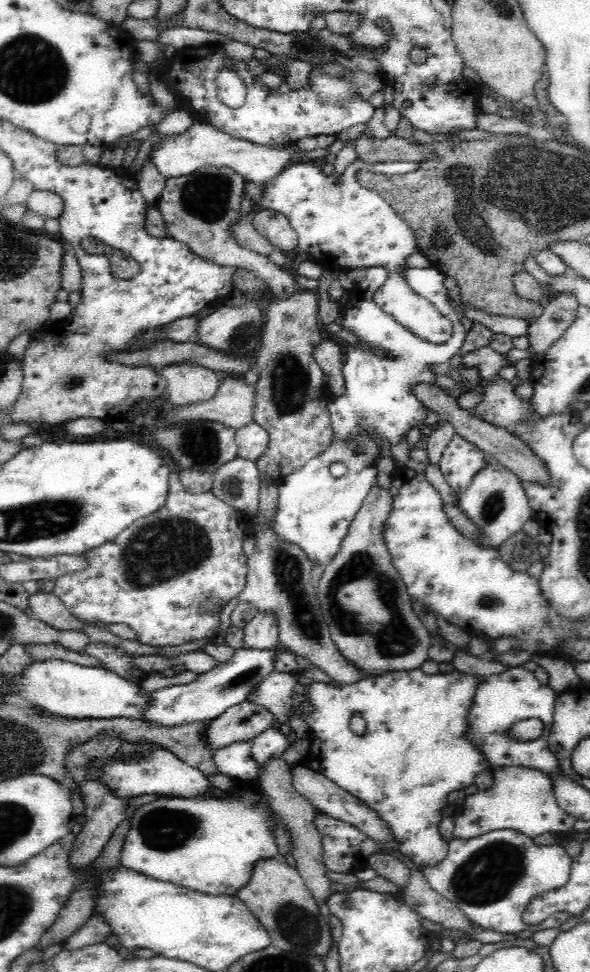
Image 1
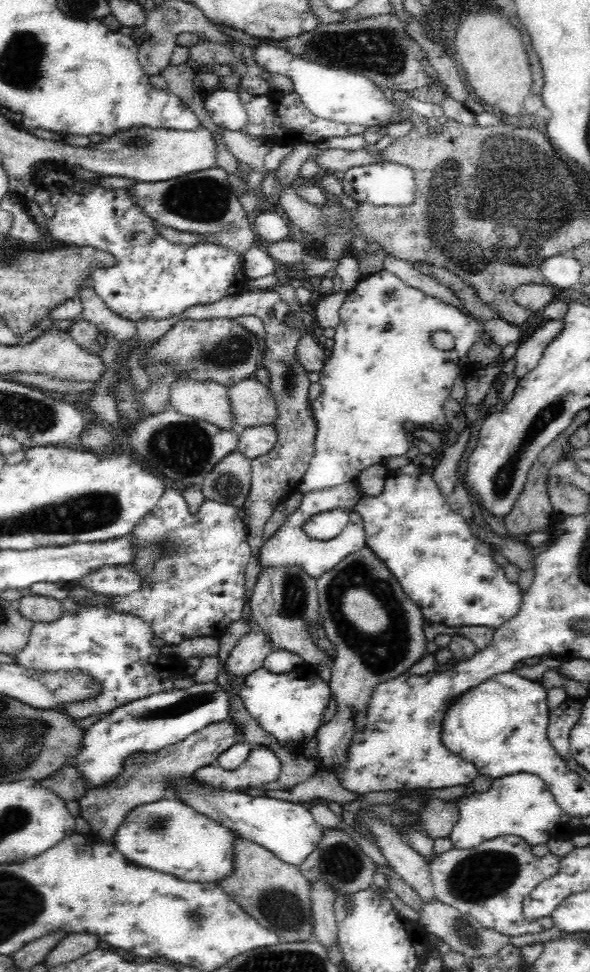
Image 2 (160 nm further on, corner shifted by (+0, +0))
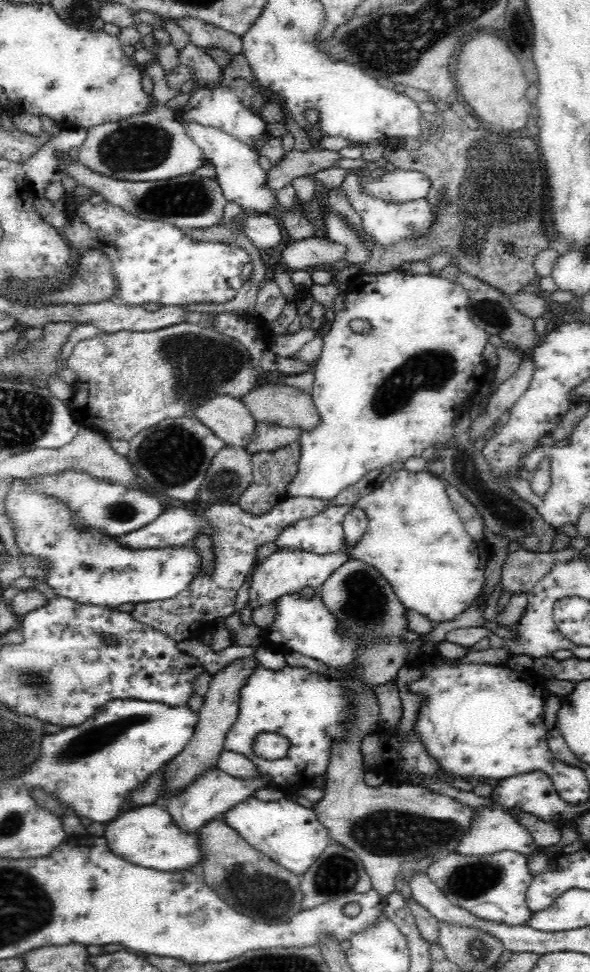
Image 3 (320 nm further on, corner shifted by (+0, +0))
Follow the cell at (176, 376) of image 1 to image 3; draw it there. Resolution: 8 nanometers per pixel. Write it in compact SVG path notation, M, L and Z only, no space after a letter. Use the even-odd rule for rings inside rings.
M227 393L209 397L197 405L194 415L228 446L247 450L255 440L256 419L241 399Z

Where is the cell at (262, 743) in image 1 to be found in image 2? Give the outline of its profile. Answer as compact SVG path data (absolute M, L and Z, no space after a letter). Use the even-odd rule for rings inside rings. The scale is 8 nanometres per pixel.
M252 745L250 755L236 771L228 771L218 764L200 768L193 772L199 784L224 791L244 793L247 788L260 788L274 782L281 772L279 759L272 749L264 745Z

